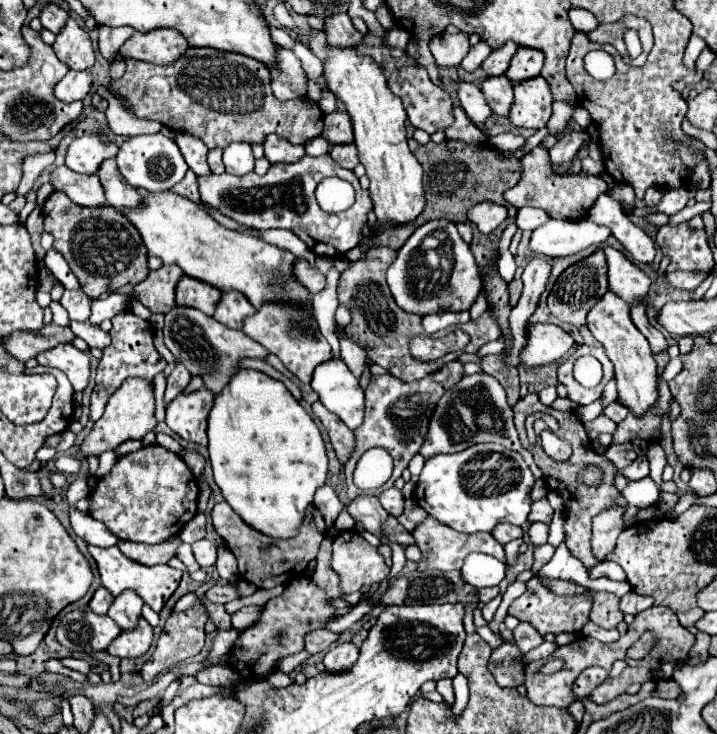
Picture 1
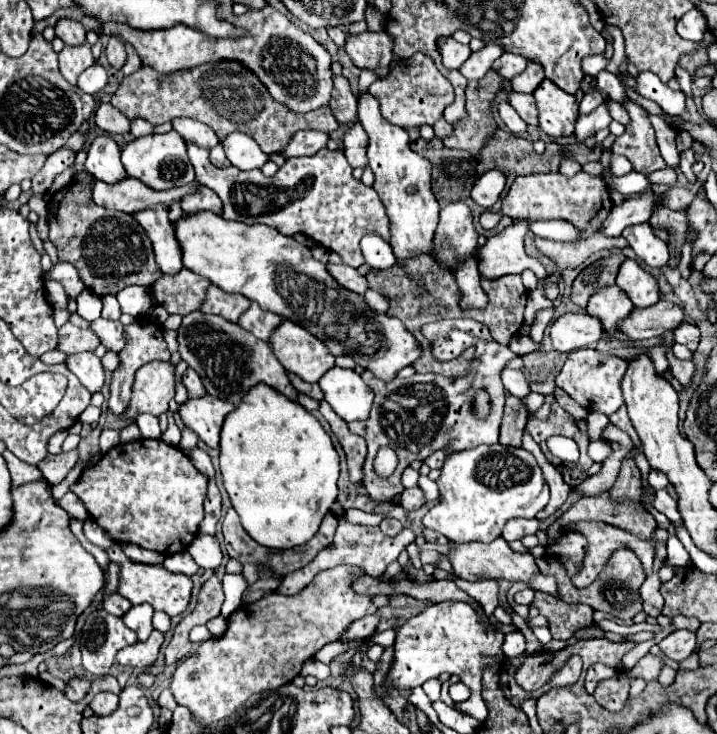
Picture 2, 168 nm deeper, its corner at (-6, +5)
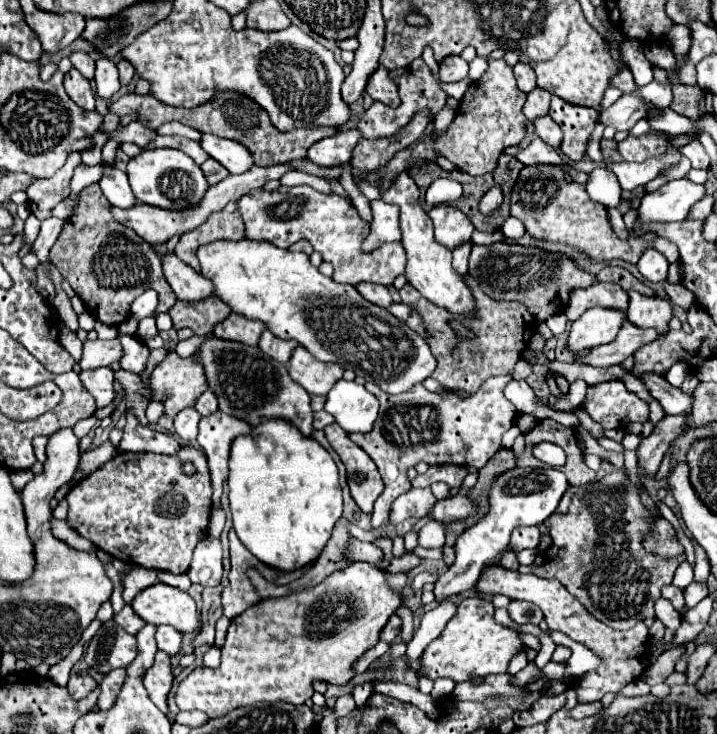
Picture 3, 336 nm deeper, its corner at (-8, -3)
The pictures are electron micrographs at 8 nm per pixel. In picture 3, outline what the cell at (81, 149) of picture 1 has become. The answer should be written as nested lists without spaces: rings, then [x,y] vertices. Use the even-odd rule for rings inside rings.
[[[104,165],[104,177],[100,179],[100,187],[106,195],[106,199],[120,209],[130,209],[132,205],[136,205],[136,197],[130,189],[128,177],[126,173],[122,173],[120,169],[110,169]]]

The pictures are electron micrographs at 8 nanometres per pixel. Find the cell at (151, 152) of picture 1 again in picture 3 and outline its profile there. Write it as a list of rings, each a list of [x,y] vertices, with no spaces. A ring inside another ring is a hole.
[[[178,149],[142,151],[138,157],[128,161],[126,169],[138,203],[154,205],[160,209],[170,209],[170,211],[190,209],[192,205],[200,203],[200,197],[204,197],[204,193],[210,187],[202,169],[184,151]]]

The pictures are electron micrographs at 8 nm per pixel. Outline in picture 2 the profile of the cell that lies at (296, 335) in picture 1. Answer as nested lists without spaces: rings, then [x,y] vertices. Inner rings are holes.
[[[282,319],[270,335],[270,343],[278,361],[308,383],[316,383],[334,367],[334,355],[326,351],[326,345],[294,321]]]

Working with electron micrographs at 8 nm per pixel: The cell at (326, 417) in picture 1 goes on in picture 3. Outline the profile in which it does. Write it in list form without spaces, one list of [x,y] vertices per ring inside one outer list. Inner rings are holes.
[[[332,423],[324,429],[324,433],[330,447],[338,453],[340,461],[346,467],[346,479],[352,499],[364,513],[370,515],[376,497],[382,493],[382,477],[374,461],[348,439],[348,433],[340,425]]]

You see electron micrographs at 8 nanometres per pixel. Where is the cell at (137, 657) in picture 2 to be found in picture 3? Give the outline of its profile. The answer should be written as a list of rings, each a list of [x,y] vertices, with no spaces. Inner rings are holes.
[[[158,651],[154,665],[144,675],[144,687],[148,689],[150,699],[166,715],[170,713],[166,699],[172,689],[172,681],[174,681],[174,675],[172,675],[172,667],[170,667],[170,657],[164,651]]]

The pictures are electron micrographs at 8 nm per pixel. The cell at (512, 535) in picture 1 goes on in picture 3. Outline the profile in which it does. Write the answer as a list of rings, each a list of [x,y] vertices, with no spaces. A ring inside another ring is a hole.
[[[520,527],[512,533],[510,545],[514,551],[522,549],[536,549],[540,543],[540,529],[538,527]]]

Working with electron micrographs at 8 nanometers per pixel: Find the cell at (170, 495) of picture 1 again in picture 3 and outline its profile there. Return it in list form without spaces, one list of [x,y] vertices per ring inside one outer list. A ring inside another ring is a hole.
[[[188,447],[188,461],[198,469],[196,475],[186,477],[182,473],[182,461],[176,455],[156,455],[156,453],[116,453],[100,469],[76,483],[66,495],[68,501],[68,525],[82,533],[82,537],[96,543],[98,549],[110,553],[112,557],[170,573],[186,573],[190,567],[192,551],[198,541],[208,535],[208,517],[212,509],[212,485],[202,451]]]

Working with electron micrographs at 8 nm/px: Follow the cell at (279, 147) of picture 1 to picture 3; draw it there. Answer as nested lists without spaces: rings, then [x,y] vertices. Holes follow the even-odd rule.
[[[358,129],[338,131],[336,135],[312,145],[308,151],[308,159],[322,167],[336,167],[348,163],[352,157],[352,149],[356,147],[358,141],[360,141]]]

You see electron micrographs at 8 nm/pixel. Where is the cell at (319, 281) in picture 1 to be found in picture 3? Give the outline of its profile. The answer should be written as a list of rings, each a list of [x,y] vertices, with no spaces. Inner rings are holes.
[[[362,283],[362,285],[356,285],[356,289],[362,293],[362,297],[378,307],[390,307],[394,301],[390,297],[390,291],[388,287],[384,285],[374,285],[374,283]]]

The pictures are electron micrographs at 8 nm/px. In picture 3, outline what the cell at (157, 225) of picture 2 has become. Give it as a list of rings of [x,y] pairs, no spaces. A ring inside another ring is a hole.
[[[160,253],[160,257],[164,265],[164,275],[180,301],[196,303],[196,301],[202,301],[214,295],[216,289],[212,289],[212,281],[198,275],[192,267],[180,261],[174,253],[172,255]]]

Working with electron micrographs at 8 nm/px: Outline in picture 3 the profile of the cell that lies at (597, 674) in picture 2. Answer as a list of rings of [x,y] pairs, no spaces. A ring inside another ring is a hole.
[[[494,565],[494,567],[486,569],[484,577],[478,581],[476,587],[482,593],[488,593],[488,595],[498,595],[500,593],[500,595],[506,595],[508,599],[520,599],[520,601],[536,603],[542,609],[542,613],[546,617],[546,623],[548,623],[548,627],[552,631],[566,633],[570,639],[586,645],[596,655],[600,655],[602,665],[598,669],[582,675],[576,681],[578,703],[600,701],[606,693],[620,691],[628,683],[640,679],[644,669],[648,667],[650,629],[642,621],[626,631],[612,629],[612,627],[604,625],[604,623],[600,623],[594,615],[590,615],[586,611],[586,607],[576,597],[570,597],[566,587],[556,579],[542,579],[542,577],[536,577],[536,575],[522,575],[518,571],[508,571],[504,567],[500,567],[500,565]]]

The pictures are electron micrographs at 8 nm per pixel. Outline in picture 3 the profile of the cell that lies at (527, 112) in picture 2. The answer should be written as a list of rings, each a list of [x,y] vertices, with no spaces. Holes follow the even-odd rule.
[[[542,117],[542,119],[536,119],[534,121],[534,127],[536,127],[536,133],[538,137],[548,143],[550,147],[558,149],[560,147],[560,141],[562,141],[562,133],[560,133],[560,127],[550,119],[550,117]]]

